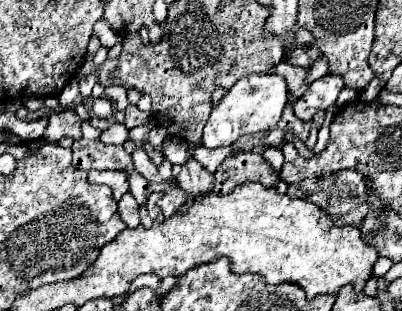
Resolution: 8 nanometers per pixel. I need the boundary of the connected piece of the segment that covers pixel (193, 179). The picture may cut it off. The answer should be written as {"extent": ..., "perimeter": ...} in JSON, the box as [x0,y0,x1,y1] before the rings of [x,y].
{"extent":[176,158,214,198],"perimeter":[[[190,158],[190,160],[182,166],[176,182],[180,184],[180,188],[182,188],[186,194],[190,194],[192,198],[196,198],[196,196],[204,196],[204,194],[210,194],[210,192],[212,192],[214,174],[208,172],[200,162],[196,162],[194,158]]]}

